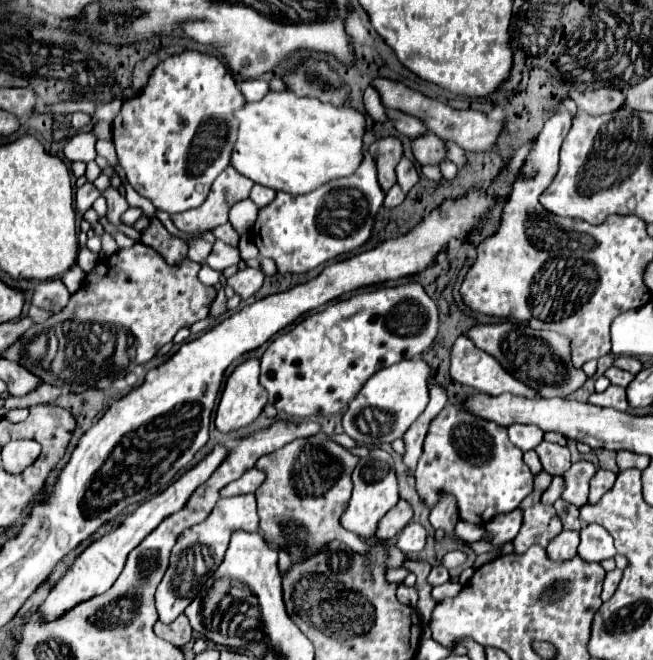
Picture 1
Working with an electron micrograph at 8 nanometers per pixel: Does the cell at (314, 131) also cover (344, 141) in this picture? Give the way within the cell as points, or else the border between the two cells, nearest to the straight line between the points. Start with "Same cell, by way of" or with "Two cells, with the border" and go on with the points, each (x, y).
Same cell, by way of (343, 143)

